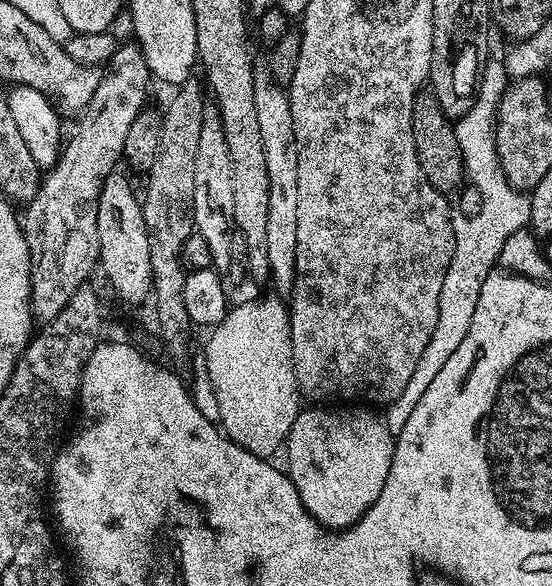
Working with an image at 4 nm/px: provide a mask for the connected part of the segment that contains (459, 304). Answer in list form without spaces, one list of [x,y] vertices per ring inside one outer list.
[[[497,40],[490,41],[489,59],[481,70],[475,97],[468,103],[469,111],[455,122],[461,162],[465,165],[467,178],[473,181],[473,186],[481,197],[481,203],[474,214],[469,214],[466,218],[454,217],[453,259],[447,268],[447,276],[443,276],[443,289],[439,292],[439,320],[435,320],[435,332],[431,332],[431,340],[427,340],[427,348],[423,348],[419,364],[415,364],[415,373],[411,380],[407,380],[407,388],[403,388],[403,392],[399,392],[399,396],[391,403],[392,409],[397,409],[398,419],[401,420],[411,416],[415,404],[419,404],[419,396],[427,392],[431,380],[435,380],[435,375],[439,373],[439,368],[443,368],[443,364],[447,364],[447,359],[455,353],[455,348],[463,344],[463,336],[467,336],[467,328],[471,328],[471,319],[475,317],[479,292],[483,292],[483,280],[487,280],[491,268],[499,260],[499,252],[503,252],[507,240],[514,232],[526,229],[531,223],[530,195],[509,183],[497,155],[497,103],[505,95],[505,88],[511,81],[511,70],[506,58],[507,50],[505,54]]]

